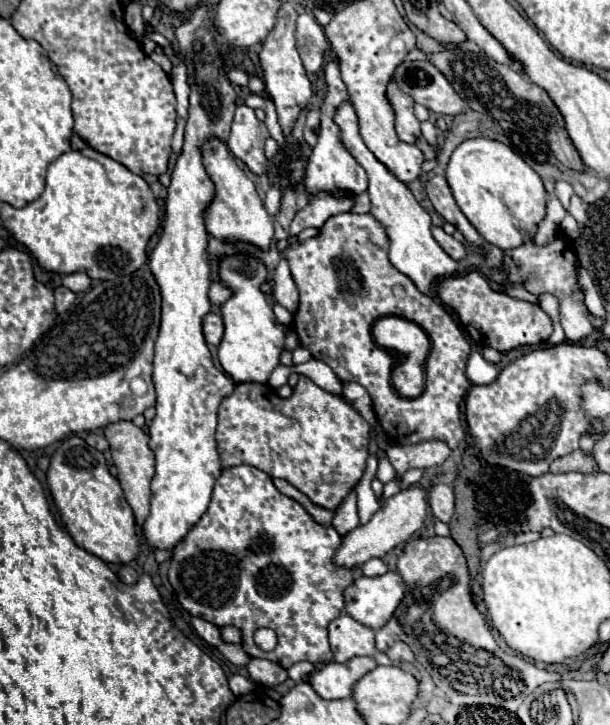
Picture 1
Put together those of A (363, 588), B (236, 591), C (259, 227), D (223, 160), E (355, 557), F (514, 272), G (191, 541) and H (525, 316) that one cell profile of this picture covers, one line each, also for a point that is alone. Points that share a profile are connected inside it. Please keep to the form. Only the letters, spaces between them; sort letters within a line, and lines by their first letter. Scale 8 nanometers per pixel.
A
B G
C D
E
F
H

